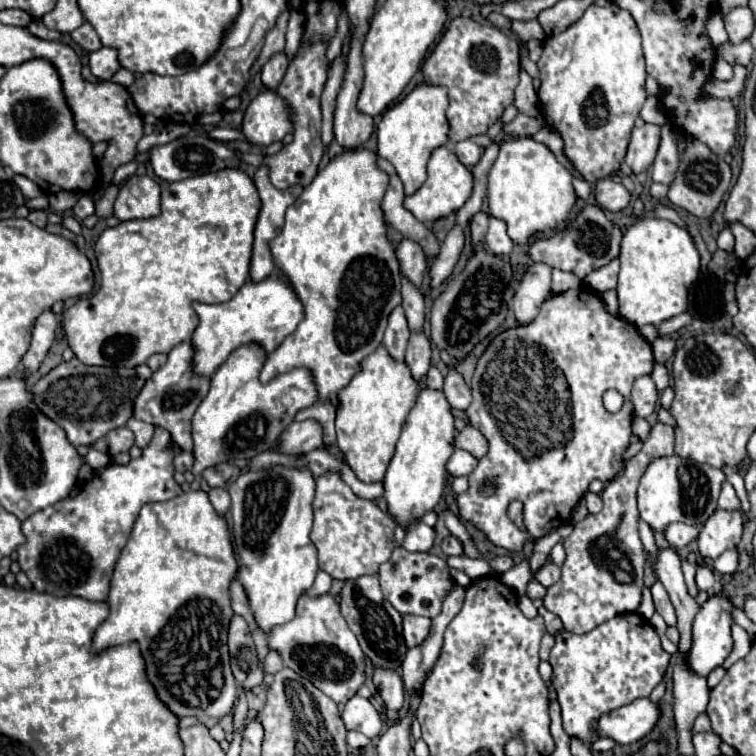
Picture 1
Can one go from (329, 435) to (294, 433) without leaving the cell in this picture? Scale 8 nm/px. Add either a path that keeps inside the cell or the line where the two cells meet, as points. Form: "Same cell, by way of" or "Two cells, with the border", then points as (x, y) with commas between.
Two cells, with the border (295, 420), (302, 422), (313, 419), (317, 422), (320, 422), (321, 426), (323, 427), (323, 440), (325, 440), (325, 444)

